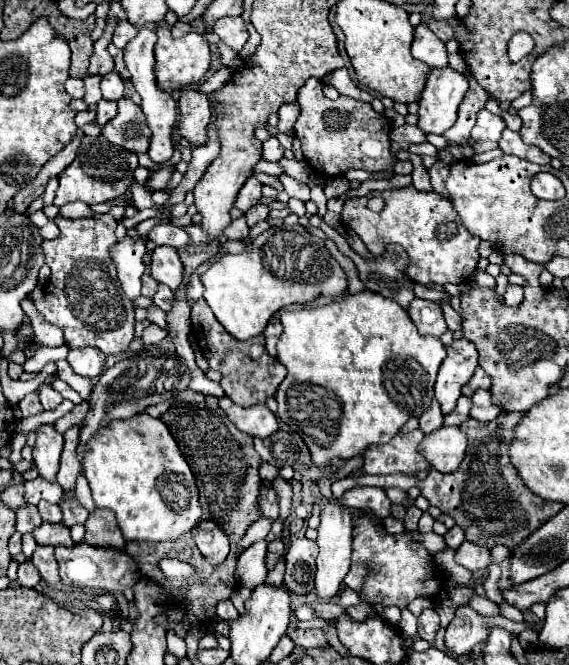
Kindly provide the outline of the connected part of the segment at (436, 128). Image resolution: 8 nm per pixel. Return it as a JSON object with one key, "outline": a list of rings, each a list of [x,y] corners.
{"outline":[[[433,68],[419,100],[417,126],[425,134],[443,134],[457,120],[457,108],[467,92],[467,78],[447,68]]]}

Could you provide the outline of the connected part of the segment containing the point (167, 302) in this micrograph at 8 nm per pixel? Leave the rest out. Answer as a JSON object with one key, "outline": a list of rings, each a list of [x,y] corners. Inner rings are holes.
{"outline":[[[159,284],[159,290],[157,290],[153,297],[153,302],[163,311],[169,311],[172,308],[174,301],[174,293],[171,292],[167,286]]]}

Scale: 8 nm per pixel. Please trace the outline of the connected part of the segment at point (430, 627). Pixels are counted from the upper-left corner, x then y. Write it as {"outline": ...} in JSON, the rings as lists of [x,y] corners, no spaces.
{"outline":[[[427,608],[427,610],[419,616],[419,628],[417,628],[419,638],[423,638],[423,640],[427,640],[429,644],[433,644],[437,630],[439,630],[439,616],[437,616],[437,612],[435,612],[433,608]]]}

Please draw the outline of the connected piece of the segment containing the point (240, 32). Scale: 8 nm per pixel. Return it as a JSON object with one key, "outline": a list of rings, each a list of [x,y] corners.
{"outline":[[[219,18],[213,26],[213,32],[221,38],[223,44],[231,46],[237,52],[241,52],[241,48],[245,46],[245,42],[249,38],[243,18]]]}

